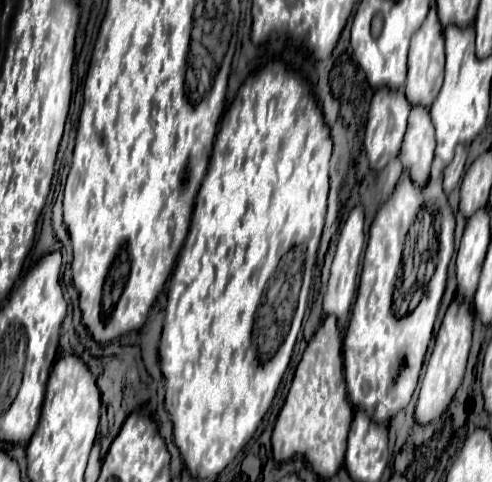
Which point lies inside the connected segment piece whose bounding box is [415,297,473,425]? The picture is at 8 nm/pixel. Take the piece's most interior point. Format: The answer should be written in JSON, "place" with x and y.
{"place":[446,367]}

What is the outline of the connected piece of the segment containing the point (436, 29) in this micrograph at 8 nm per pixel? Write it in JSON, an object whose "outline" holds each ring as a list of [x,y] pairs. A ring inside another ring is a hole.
{"outline":[[[431,9],[421,29],[413,35],[411,49],[409,49],[409,71],[407,71],[407,83],[405,83],[405,95],[409,103],[429,109],[441,91],[443,73],[445,73],[445,43],[443,43],[441,25],[437,21],[437,13],[435,9]]]}

